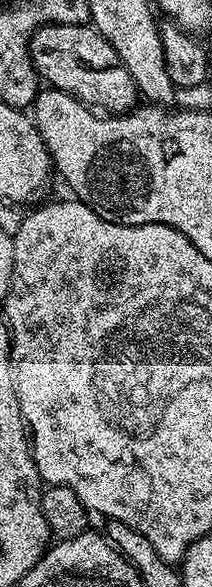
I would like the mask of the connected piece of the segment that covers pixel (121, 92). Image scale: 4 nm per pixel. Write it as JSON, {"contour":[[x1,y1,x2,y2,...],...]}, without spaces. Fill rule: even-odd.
{"contour":[[48,23,31,38,31,60,40,80,56,91,64,91,103,113,126,113,141,96,129,69,120,63,113,45,91,25]]}

